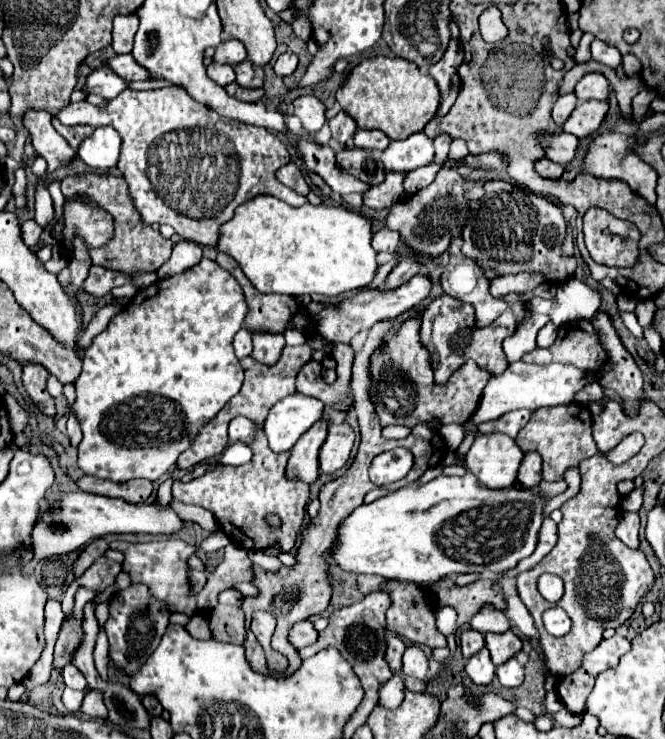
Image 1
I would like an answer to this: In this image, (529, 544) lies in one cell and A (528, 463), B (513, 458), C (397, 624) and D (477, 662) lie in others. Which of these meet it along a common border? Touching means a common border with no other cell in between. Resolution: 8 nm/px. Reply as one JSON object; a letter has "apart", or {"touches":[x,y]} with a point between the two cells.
{"A":{"touches":[526,488]},"B":{"touches":[488,487]},"C":{"touches":[382,576]},"D":"apart"}

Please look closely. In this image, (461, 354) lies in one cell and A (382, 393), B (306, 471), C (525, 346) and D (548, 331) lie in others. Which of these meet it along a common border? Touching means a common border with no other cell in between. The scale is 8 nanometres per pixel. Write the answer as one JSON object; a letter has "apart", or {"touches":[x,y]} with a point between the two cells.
{"A":{"touches":[455,370]},"B":"apart","C":{"touches":[503,342]},"D":"apart"}

